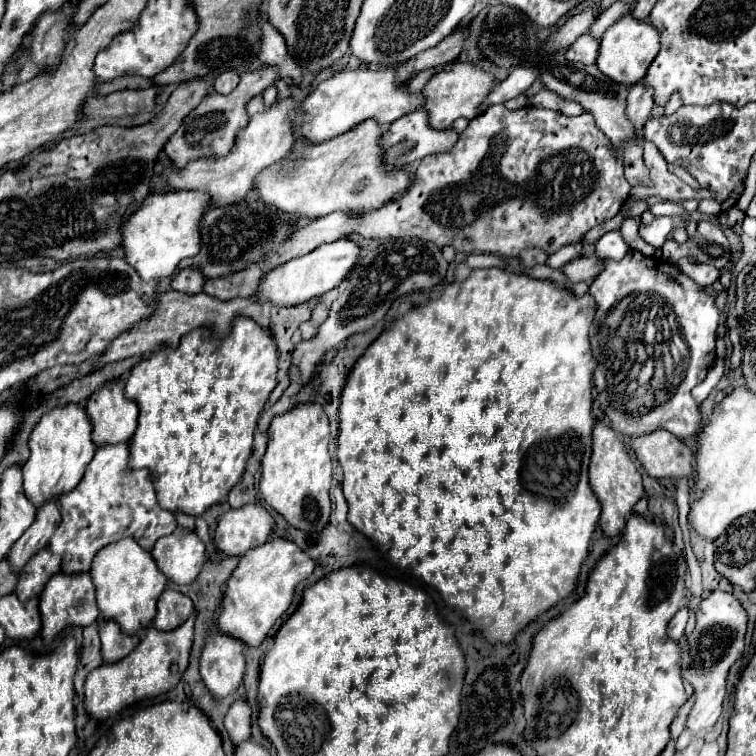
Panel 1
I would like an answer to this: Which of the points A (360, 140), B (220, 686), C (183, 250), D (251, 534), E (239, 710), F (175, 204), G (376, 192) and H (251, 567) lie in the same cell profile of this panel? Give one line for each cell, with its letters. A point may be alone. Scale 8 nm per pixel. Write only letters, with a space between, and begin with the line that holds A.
A G
B
C F
D
E
H

